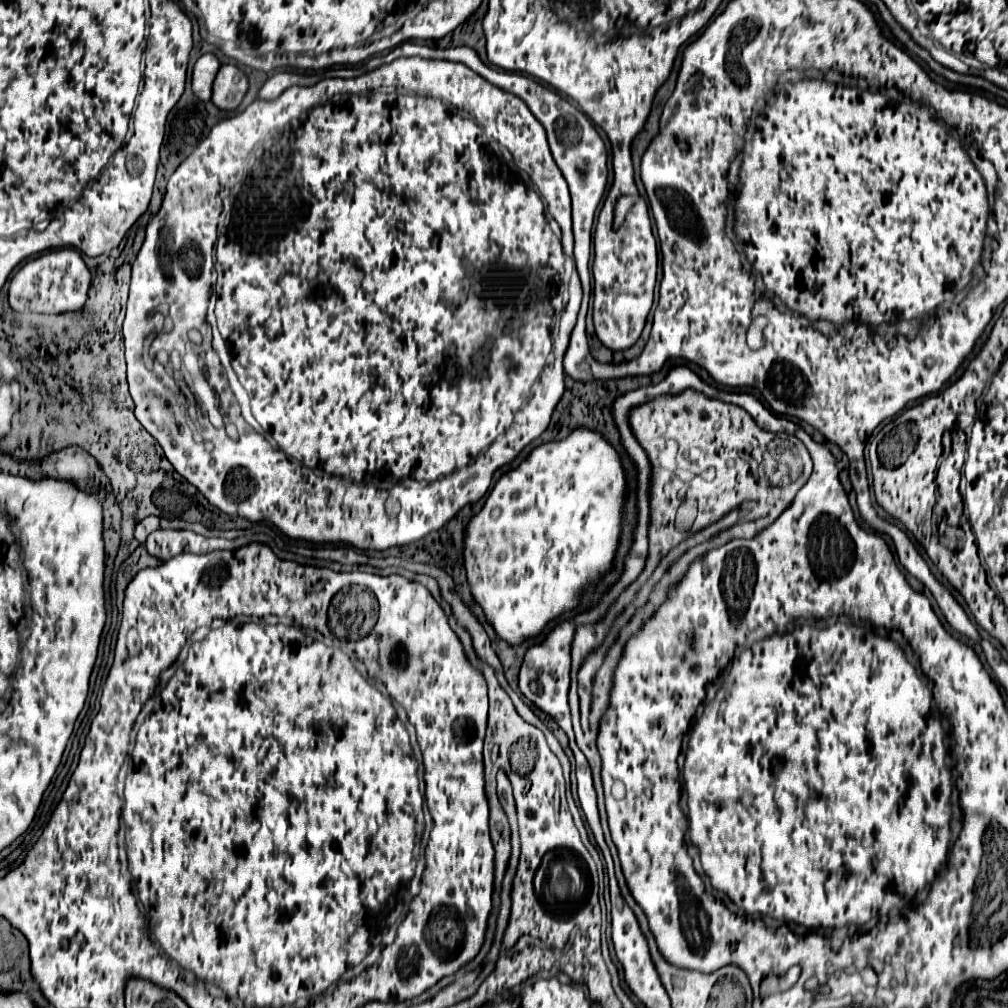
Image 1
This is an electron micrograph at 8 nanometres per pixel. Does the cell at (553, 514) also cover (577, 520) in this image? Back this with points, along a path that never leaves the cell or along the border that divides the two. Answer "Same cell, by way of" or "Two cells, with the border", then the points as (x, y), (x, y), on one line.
Same cell, by way of (563, 519)

